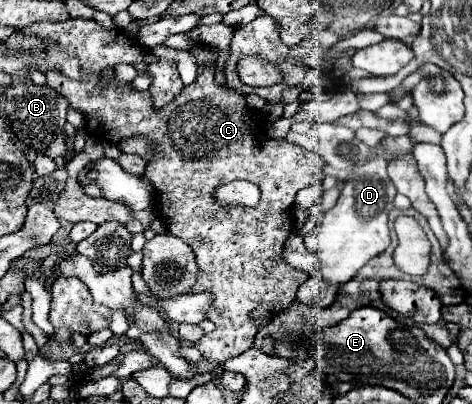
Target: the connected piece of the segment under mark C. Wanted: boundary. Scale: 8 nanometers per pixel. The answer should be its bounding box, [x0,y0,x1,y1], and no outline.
[20,18,324,364]

